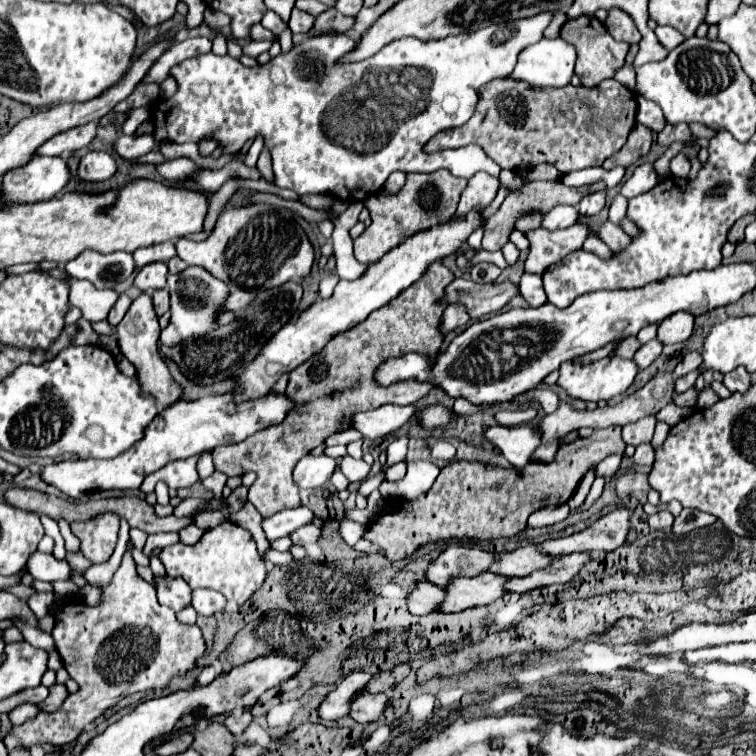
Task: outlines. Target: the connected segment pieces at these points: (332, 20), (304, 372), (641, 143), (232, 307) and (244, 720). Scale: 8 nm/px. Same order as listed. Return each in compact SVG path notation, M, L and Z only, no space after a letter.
M331 8L329 12L321 14L321 16L315 20L315 26L311 28L311 32L293 36L293 42L303 42L305 38L309 38L309 36L313 36L313 34L319 34L319 32L349 32L349 30L353 28L353 24L355 24L355 18L345 16L345 14L341 14L339 10Z
M443 262L431 264L431 268L427 268L427 272L423 274L423 280L417 280L415 284L411 284L411 288L405 288L397 296L397 300L391 300L391 304L371 312L371 316L367 316L367 320L359 322L355 328L333 336L327 342L327 346L323 348L323 352L319 352L311 360L303 362L299 368L295 368L289 374L289 384L287 384L285 394L291 396L291 400L297 404L297 408L293 412L289 412L287 418L281 424L271 426L267 430L261 430L261 432L253 434L251 438L243 440L241 444L215 448L213 450L215 470L219 470L227 476L241 476L243 472L249 472L249 470L257 472L257 480L253 482L253 486L249 490L249 502L259 510L261 516L273 516L279 510L299 506L301 504L299 502L299 488L293 484L291 472L293 472L295 464L301 460L301 456L305 456L315 446L323 444L327 436L349 428L351 416L357 410L359 412L373 410L373 408L379 408L383 404L399 404L399 406L413 404L431 390L431 388L427 388L427 384L419 384L419 382L399 382L399 384L393 384L389 388L381 388L373 382L373 370L381 362L385 362L387 358L403 356L405 352L419 352L419 354L429 354L429 356L435 356L439 352L439 346L443 342L443 334L441 334L439 326L441 326L443 310L447 308L447 304L443 304L441 298L443 298L447 284L451 284L453 278L455 278L453 272L447 266L443 266Z
M635 124L627 144L619 152L615 152L615 156L605 160L601 166L606 170L615 166L625 166L627 168L633 162L637 162L639 158L643 158L649 152L649 146L651 146L651 130L643 128L641 124Z
M231 286L231 294L229 294L229 304L221 304L221 312L239 312L245 308L245 304L249 304L253 300L253 296L247 292L247 290L241 290L241 288L235 288Z
M245 710L245 712L241 712L239 716L229 714L229 716L223 720L223 724L225 724L225 728L227 728L231 734L241 734L241 732L251 724L251 720L253 720L251 712Z

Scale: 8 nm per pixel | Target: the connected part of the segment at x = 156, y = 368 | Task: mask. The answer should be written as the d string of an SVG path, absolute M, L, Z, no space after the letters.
M141 294L137 296L129 310L125 312L123 320L117 324L115 328L117 332L117 342L119 342L119 348L121 348L121 354L133 364L137 366L137 380L141 384L141 390L143 394L149 394L149 396L155 396L157 404L159 406L159 412L169 408L171 404L175 404L177 400L183 398L183 388L171 378L169 374L169 368L167 364L163 362L163 358L159 356L159 348L157 348L157 340L159 340L159 324L157 324L157 314L153 310L153 302L151 302L151 296L149 294Z

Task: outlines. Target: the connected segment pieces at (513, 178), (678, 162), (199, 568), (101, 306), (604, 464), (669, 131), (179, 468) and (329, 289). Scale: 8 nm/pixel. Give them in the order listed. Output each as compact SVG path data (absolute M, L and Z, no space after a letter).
M502 169L500 172L500 183L505 186L509 192L519 190L522 186L529 182L528 179L519 176L514 171Z
M677 154L677 156L669 162L669 168L671 168L671 174L673 174L673 176L685 178L687 172L689 172L689 160L685 158L685 154Z
M225 522L217 528L207 530L203 538L193 546L187 546L183 542L167 546L161 550L159 558L169 576L183 578L191 588L213 588L235 604L249 600L249 596L261 588L267 574L265 562L255 548L251 532L233 522Z
M67 280L71 286L69 292L69 302L71 306L77 306L83 312L83 318L89 322L99 322L105 320L111 306L117 302L117 292L115 290L97 290L93 284L87 280Z
M611 454L607 456L605 460L601 460L597 464L597 476L607 476L607 478L613 478L613 474L619 470L619 464L621 464L621 454Z
M669 122L665 124L663 132L659 132L659 138L657 138L657 142L663 144L663 146L669 146L671 142L687 142L687 144L691 144L693 140L695 138L693 138L687 124L669 124Z
M187 458L187 460L177 460L177 462L169 462L167 466L159 468L157 472L151 472L143 484L141 484L141 490L147 494L147 492L153 492L155 484L159 480L163 480L169 488L189 488L193 486L199 476L197 476L197 470L195 470L195 462L197 458Z
M336 273L323 277L319 283L319 296L323 299L330 297L339 280L340 278Z

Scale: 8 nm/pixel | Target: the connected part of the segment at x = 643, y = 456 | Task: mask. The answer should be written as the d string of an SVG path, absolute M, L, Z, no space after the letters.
M641 444L636 447L633 455L633 461L637 465L652 465L654 462L654 448L651 444Z

